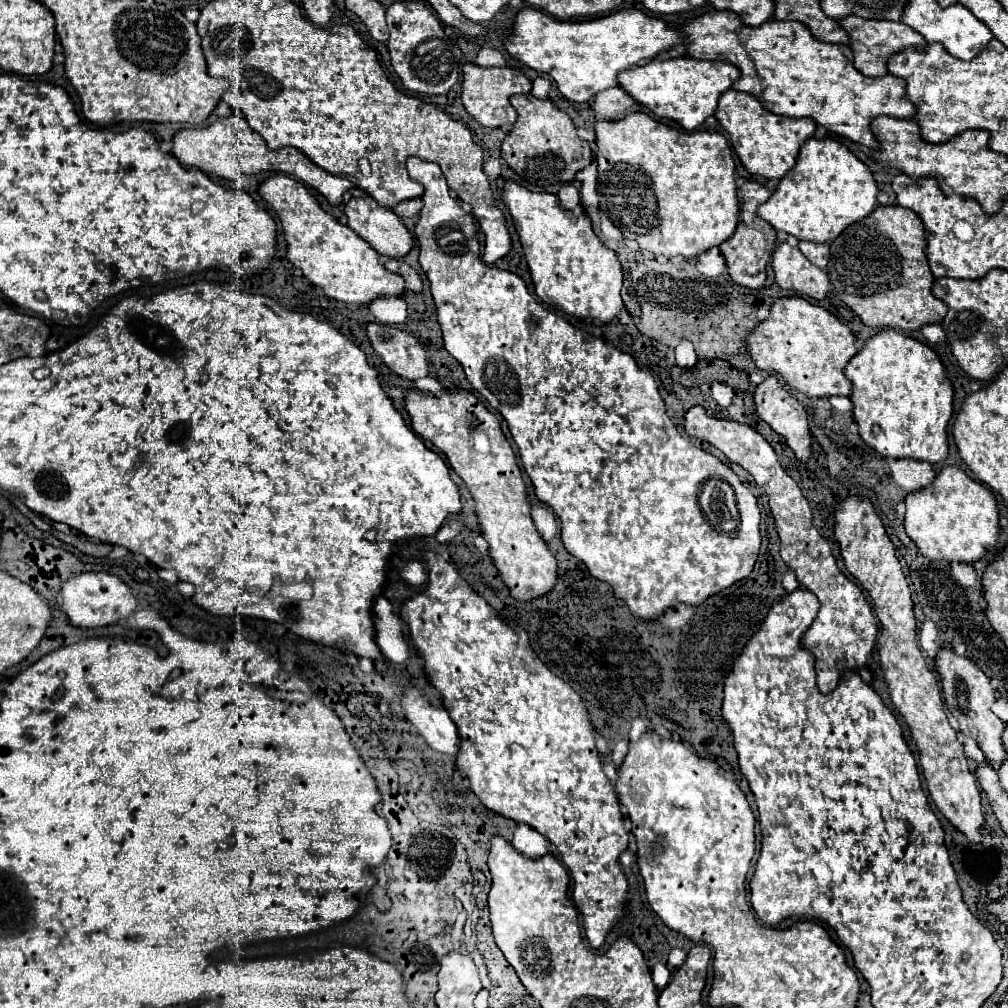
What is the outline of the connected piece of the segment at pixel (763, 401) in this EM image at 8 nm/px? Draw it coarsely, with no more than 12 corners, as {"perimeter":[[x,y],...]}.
{"perimeter":[[767,376],[755,408],[801,462],[811,454],[805,408]]}

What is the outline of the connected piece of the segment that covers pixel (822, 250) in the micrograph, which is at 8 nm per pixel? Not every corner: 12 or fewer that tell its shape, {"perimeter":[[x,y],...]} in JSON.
{"perimeter":[[799,242],[809,262],[827,268],[829,244]]}

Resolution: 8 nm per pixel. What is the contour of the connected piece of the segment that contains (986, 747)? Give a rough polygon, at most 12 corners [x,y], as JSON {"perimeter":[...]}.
{"perimeter":[[953,648],[937,650],[947,708],[985,758],[1005,758],[1005,722],[983,670]]}

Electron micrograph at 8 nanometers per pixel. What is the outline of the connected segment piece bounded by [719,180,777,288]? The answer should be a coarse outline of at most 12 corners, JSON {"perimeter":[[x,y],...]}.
{"perimeter":[[739,186],[739,226],[719,246],[729,276],[761,288],[775,250],[775,228],[757,208],[771,192]]}

